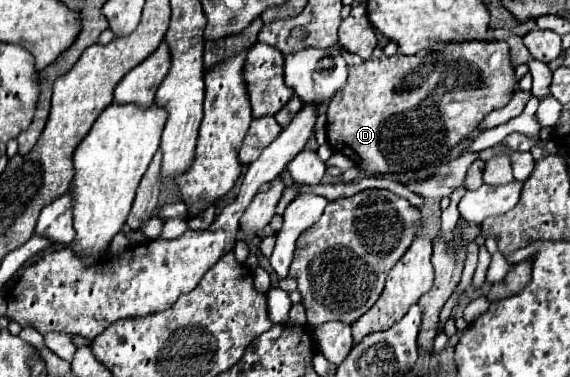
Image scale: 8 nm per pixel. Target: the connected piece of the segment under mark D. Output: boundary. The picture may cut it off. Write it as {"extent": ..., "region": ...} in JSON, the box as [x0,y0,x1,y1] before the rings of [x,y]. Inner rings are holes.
{"extent":[326,41,518,175],"region":[[[506,41],[438,43],[416,55],[396,53],[392,57],[380,55],[370,59],[360,59],[348,51],[342,51],[342,55],[348,63],[348,81],[326,111],[328,145],[332,151],[350,157],[370,175],[410,173],[440,163],[460,143],[470,141],[482,119],[490,111],[504,107],[518,85]]]}

